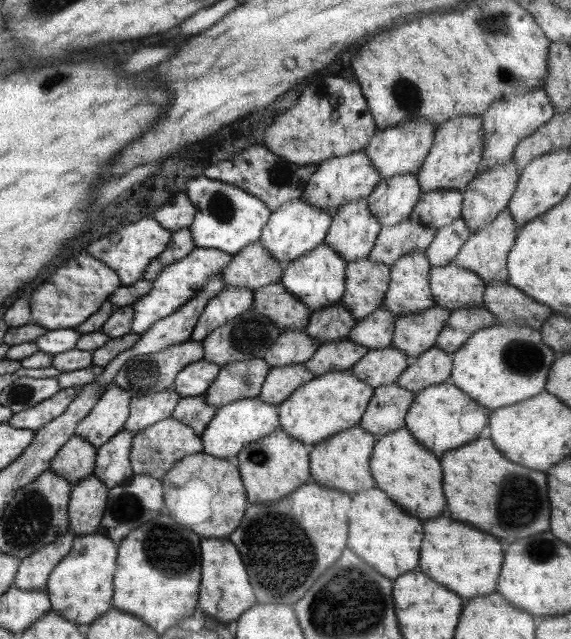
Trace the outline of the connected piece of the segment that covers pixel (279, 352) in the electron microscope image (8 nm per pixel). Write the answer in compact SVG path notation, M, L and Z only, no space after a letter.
M285 329L280 331L263 359L269 364L269 368L304 363L319 346L315 338L305 333L305 329Z

